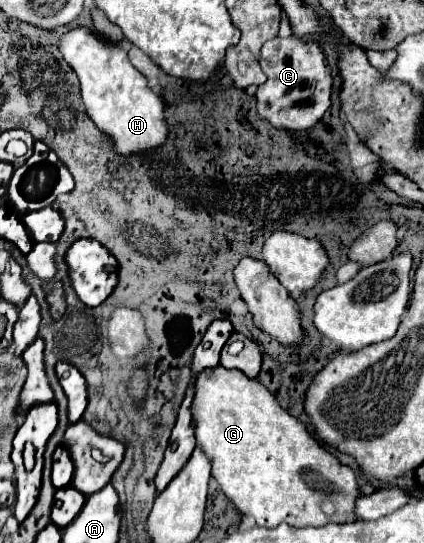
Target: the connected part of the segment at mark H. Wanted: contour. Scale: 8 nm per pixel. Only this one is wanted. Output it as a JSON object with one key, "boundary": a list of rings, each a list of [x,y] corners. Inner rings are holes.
{"boundary":[[[74,28],[58,44],[64,60],[80,78],[86,112],[100,132],[110,136],[114,152],[130,158],[148,154],[166,142],[168,124],[164,120],[164,100],[146,86],[146,78],[130,64],[128,54],[114,44],[104,44],[86,28]]]}

